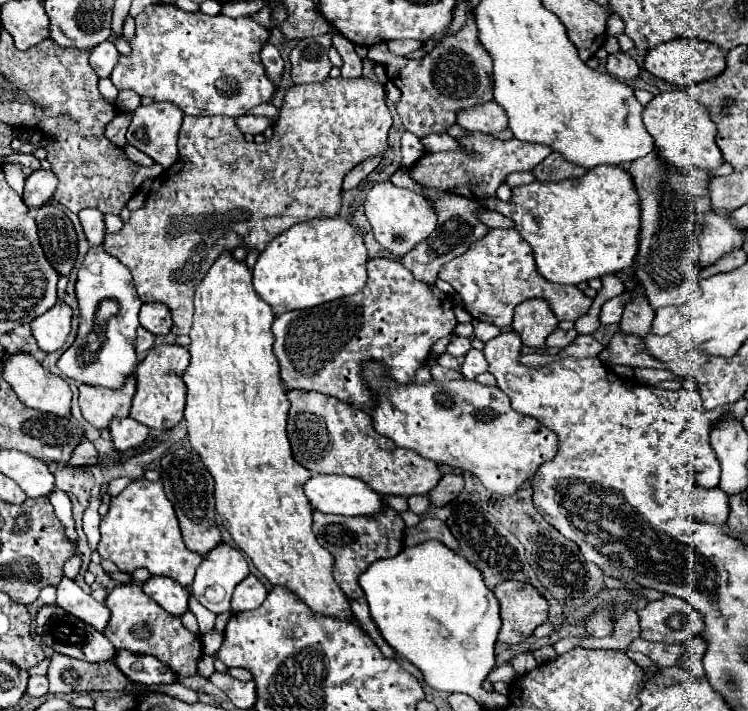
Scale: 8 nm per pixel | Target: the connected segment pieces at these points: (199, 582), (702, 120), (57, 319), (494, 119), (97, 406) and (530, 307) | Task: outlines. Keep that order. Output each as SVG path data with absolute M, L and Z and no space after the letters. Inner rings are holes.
M222 542L216 548L212 548L206 554L204 562L198 566L196 578L192 582L192 592L204 608L208 608L214 614L224 614L224 612L230 612L230 598L232 598L236 584L242 582L248 574L250 574L250 568L248 568L246 558L240 554L240 550Z
M660 92L644 106L642 122L654 138L654 146L660 150L660 156L680 172L684 172L690 166L710 170L722 164L722 154L716 146L716 124L708 116L706 106L700 106L700 102L692 100L688 92Z
M58 300L48 312L36 316L30 322L32 336L38 340L38 346L44 352L60 350L70 334L70 320L72 320L72 308L66 302Z
M490 100L488 104L478 104L462 112L456 112L456 120L456 124L466 130L478 130L486 134L498 134L500 130L508 128L506 112L494 100Z
M130 376L124 382L124 388L110 390L110 388L92 388L92 386L78 386L80 388L80 410L82 416L96 428L108 428L112 418L126 418L130 412L130 402L134 398L136 378Z
M532 298L516 306L512 326L526 346L542 348L546 336L558 328L558 320L546 300Z

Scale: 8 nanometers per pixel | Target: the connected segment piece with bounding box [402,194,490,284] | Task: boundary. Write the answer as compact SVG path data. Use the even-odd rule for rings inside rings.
M430 194L428 196L432 200L432 204L436 206L436 214L438 214L438 226L436 230L424 240L420 242L416 248L412 248L404 258L402 264L412 272L412 276L416 280L434 284L438 280L438 270L450 262L452 258L464 254L476 240L480 240L490 228L486 224L482 224L478 220L478 210L482 210L484 206L478 200L472 198L460 198L460 196L448 196L448 194Z

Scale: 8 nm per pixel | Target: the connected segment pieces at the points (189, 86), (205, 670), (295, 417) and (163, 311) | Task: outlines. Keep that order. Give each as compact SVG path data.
M150 4L136 16L136 36L130 40L132 52L120 56L110 78L118 90L134 90L156 102L174 102L190 116L244 116L262 102L270 102L276 84L268 78L260 60L260 48L270 34L250 18L228 18L224 14L208 16L202 12L184 12L172 4Z
M203 654L197 664L198 673L205 678L211 676L215 671L214 660L215 657Z
M288 390L288 398L292 402L288 412L288 438L292 444L292 454L294 460L310 472L360 478L380 496L394 494L408 498L414 494L428 494L440 482L442 472L436 462L424 460L412 450L398 448L392 440L380 436L372 428L368 412L352 408L334 396L324 396L320 392Z
M142 304L140 308L140 326L152 334L168 334L172 328L170 310L164 304Z

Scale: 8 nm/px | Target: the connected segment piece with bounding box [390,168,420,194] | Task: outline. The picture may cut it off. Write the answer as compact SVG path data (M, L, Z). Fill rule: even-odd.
M400 168L396 174L392 174L390 182L394 186L402 186L402 188L408 188L408 190L414 190L414 192L420 194L420 188L416 188L416 182L408 176L408 168Z

